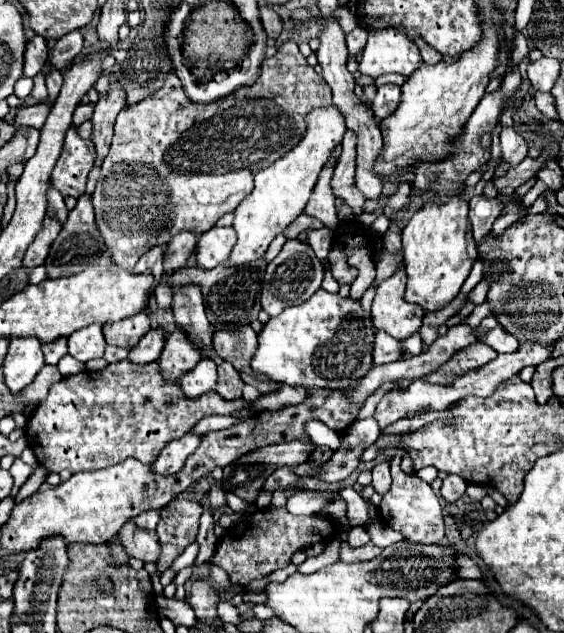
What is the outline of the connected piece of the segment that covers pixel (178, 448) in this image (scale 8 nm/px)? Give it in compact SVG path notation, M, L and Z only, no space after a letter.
M186 433L184 437L176 439L176 441L170 441L162 449L160 457L152 463L152 469L156 473L160 473L160 475L174 475L174 473L178 473L182 469L184 461L186 461L186 457L196 451L200 441L202 441L202 435L196 435L196 433Z

